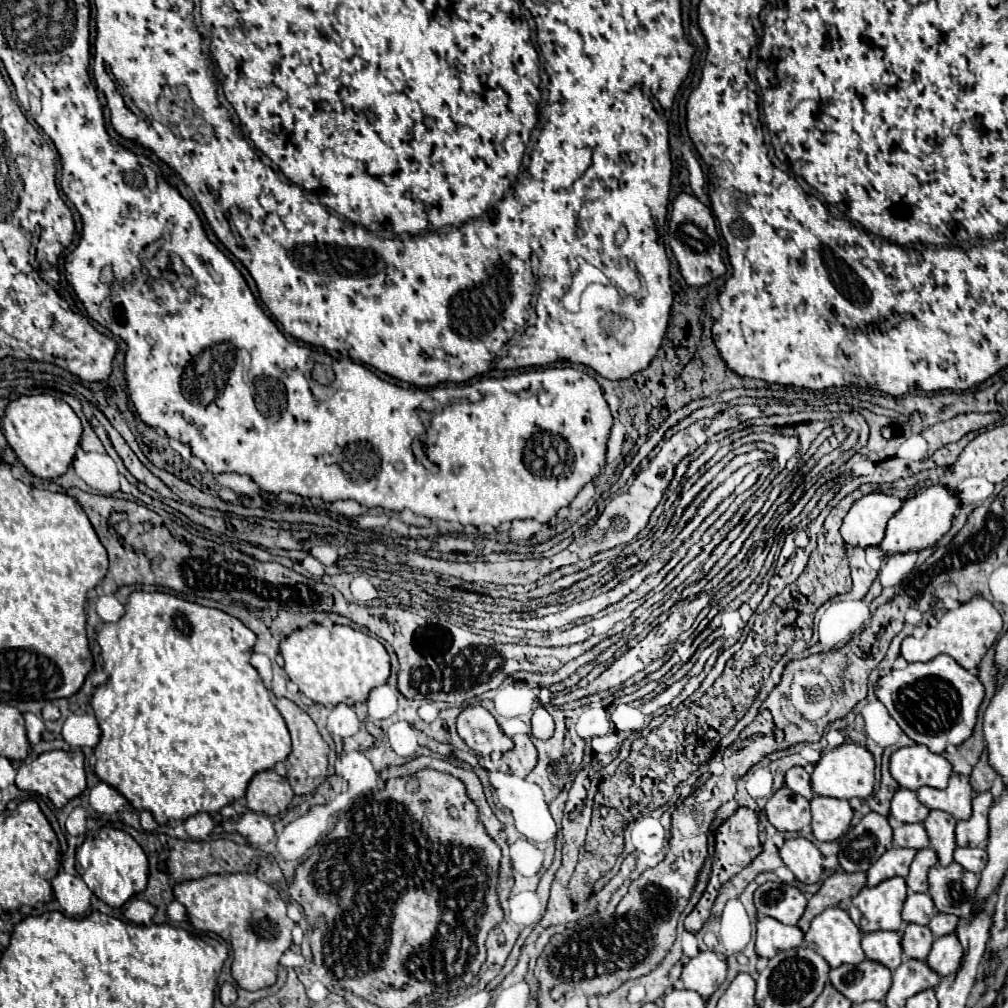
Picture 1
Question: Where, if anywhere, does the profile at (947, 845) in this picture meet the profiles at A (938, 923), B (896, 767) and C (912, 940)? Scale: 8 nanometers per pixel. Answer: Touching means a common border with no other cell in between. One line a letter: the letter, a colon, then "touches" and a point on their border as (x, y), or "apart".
A: apart
B: apart
C: apart

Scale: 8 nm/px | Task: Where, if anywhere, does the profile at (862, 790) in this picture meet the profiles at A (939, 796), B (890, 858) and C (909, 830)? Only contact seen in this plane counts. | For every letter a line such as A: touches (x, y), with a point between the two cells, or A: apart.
A: apart
B: apart
C: apart

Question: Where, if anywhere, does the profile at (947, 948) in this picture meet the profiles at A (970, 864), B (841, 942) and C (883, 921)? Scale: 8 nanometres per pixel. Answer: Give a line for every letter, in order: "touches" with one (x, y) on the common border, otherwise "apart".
A: apart
B: apart
C: apart

